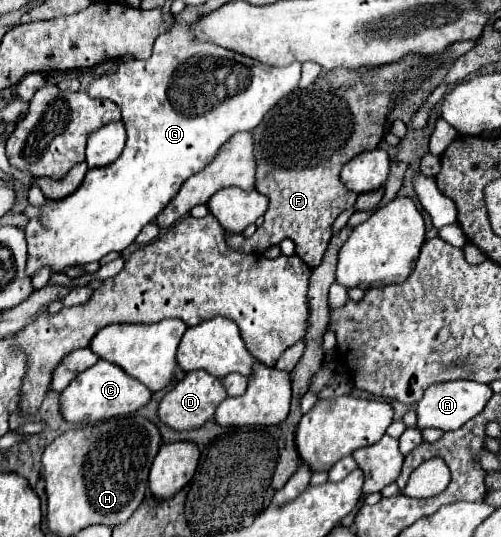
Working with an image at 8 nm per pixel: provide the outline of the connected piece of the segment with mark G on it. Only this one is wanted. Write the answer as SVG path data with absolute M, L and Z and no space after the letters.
M174 25L156 39L150 59L130 59L120 63L114 73L96 77L86 87L86 93L94 99L110 99L120 107L128 131L124 151L114 163L88 169L84 181L72 195L26 209L30 219L24 229L28 241L26 275L32 279L44 267L50 267L52 273L64 273L68 267L100 261L110 251L124 251L140 229L154 221L170 203L182 183L206 167L232 135L252 131L278 99L298 87L300 67L298 61L286 67L270 67L214 43L196 43L188 25Z

